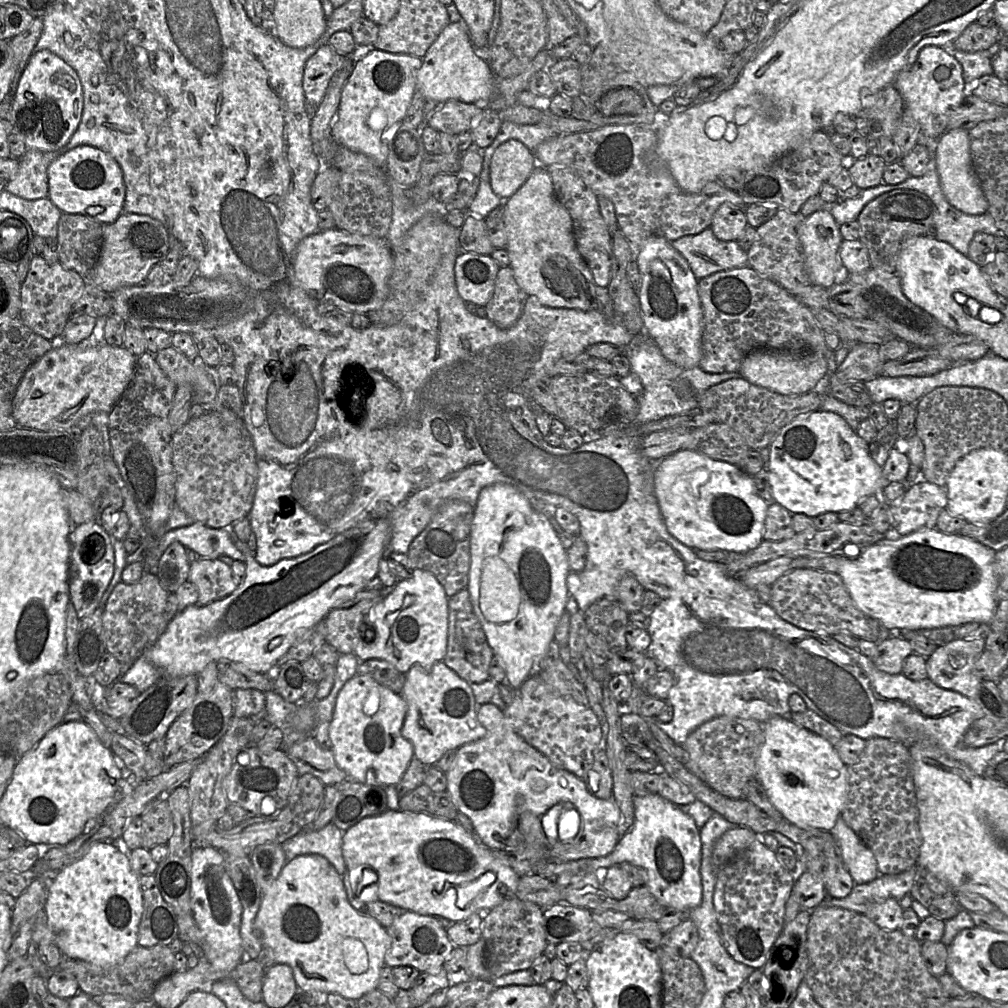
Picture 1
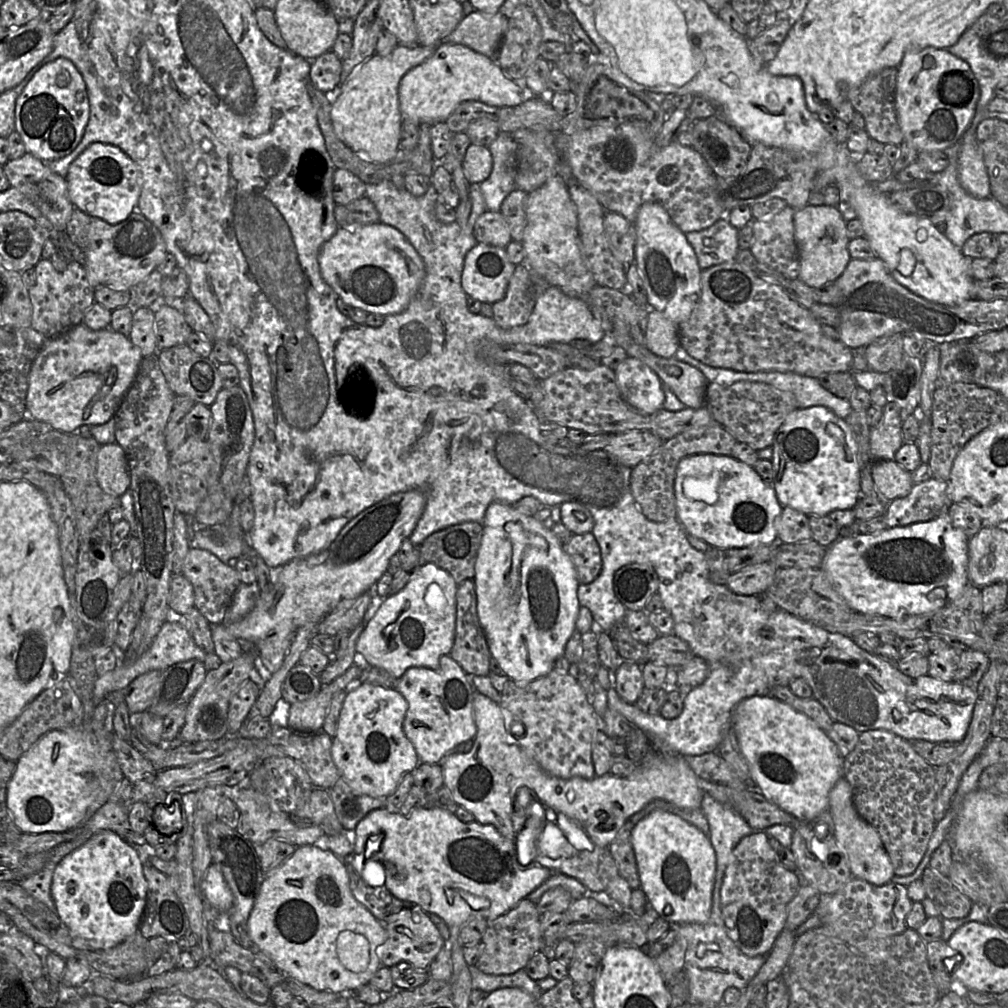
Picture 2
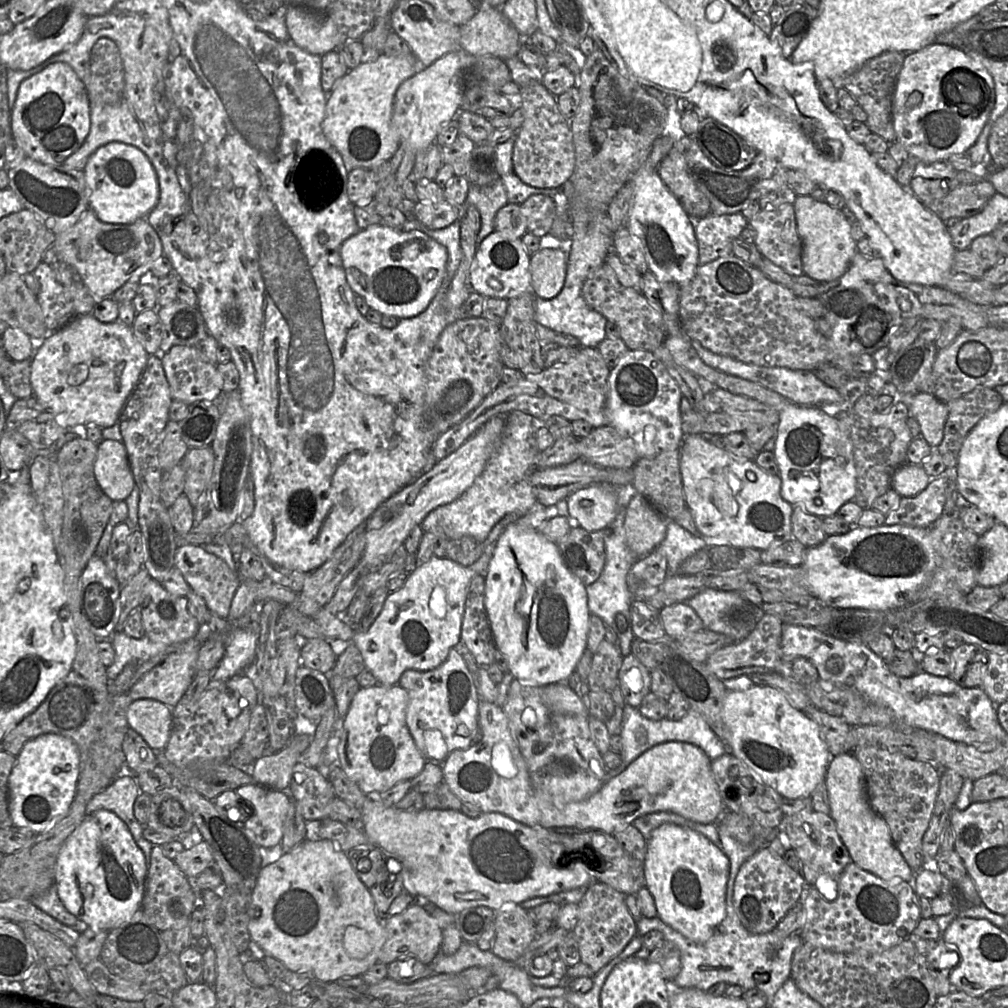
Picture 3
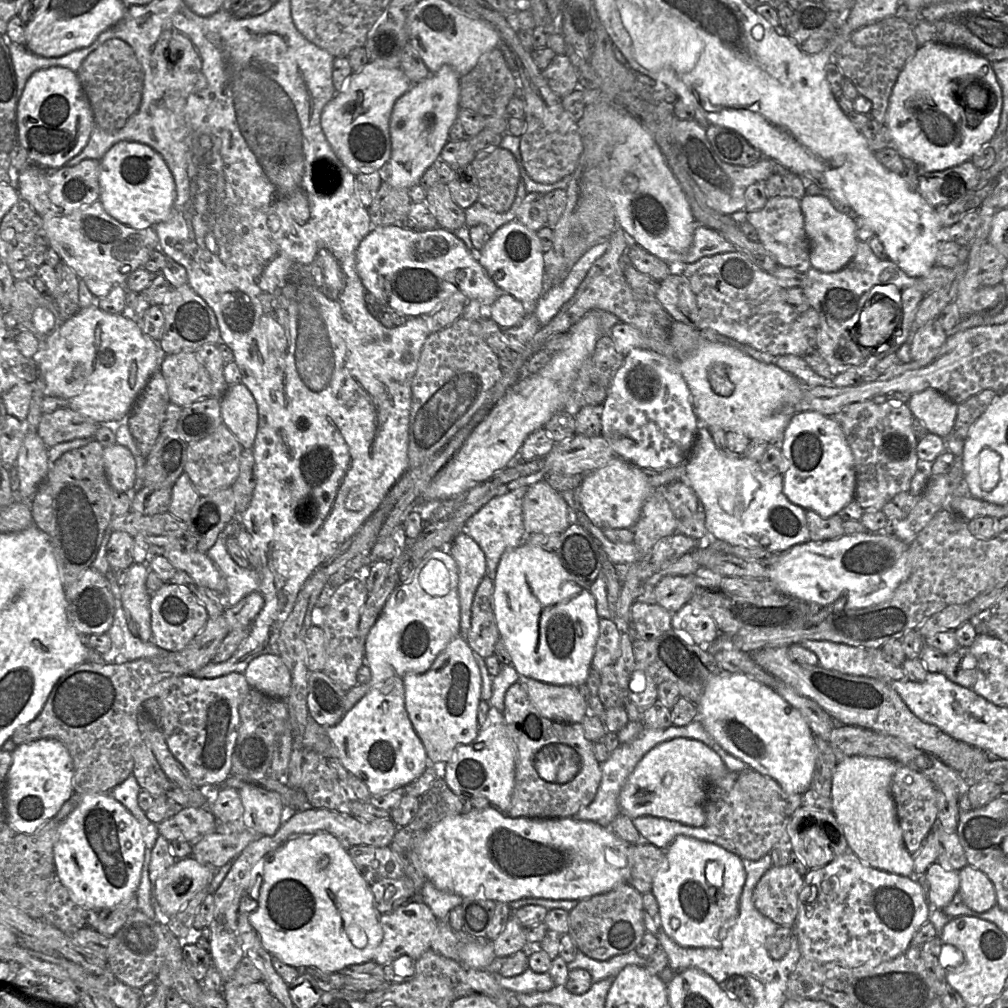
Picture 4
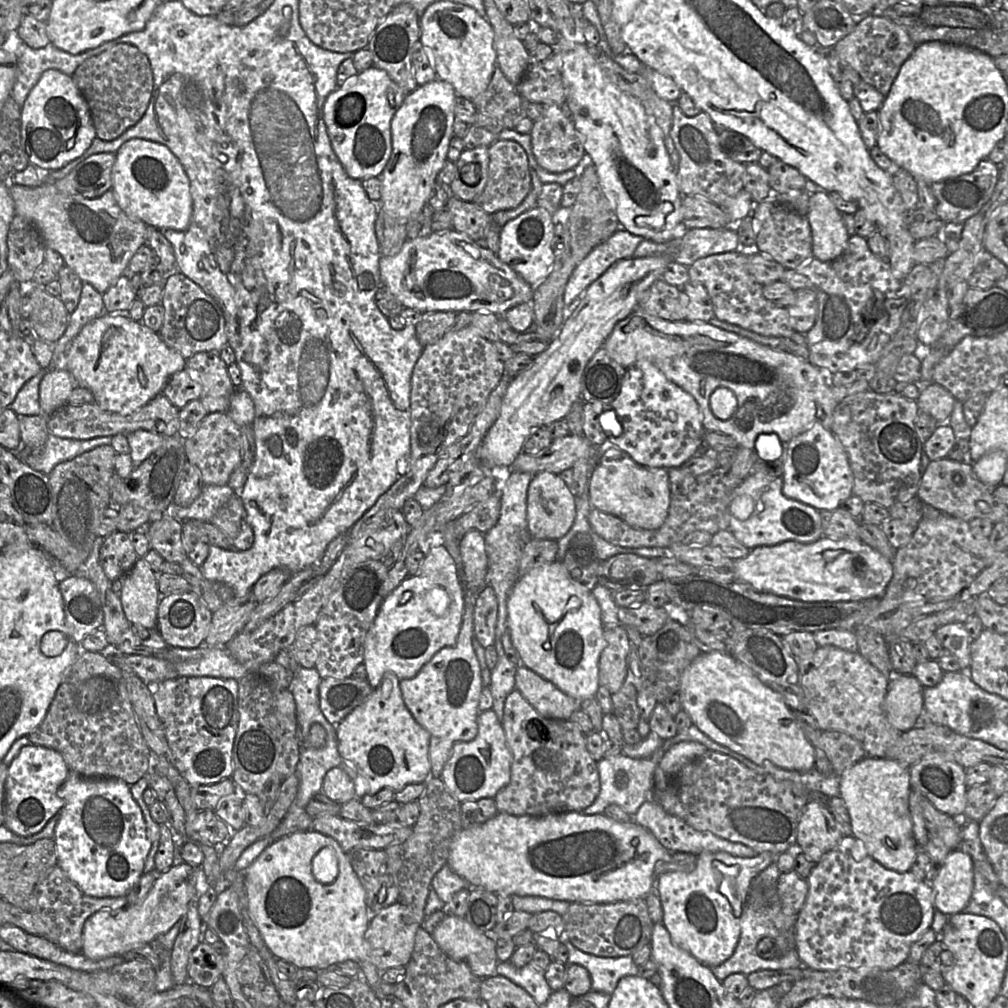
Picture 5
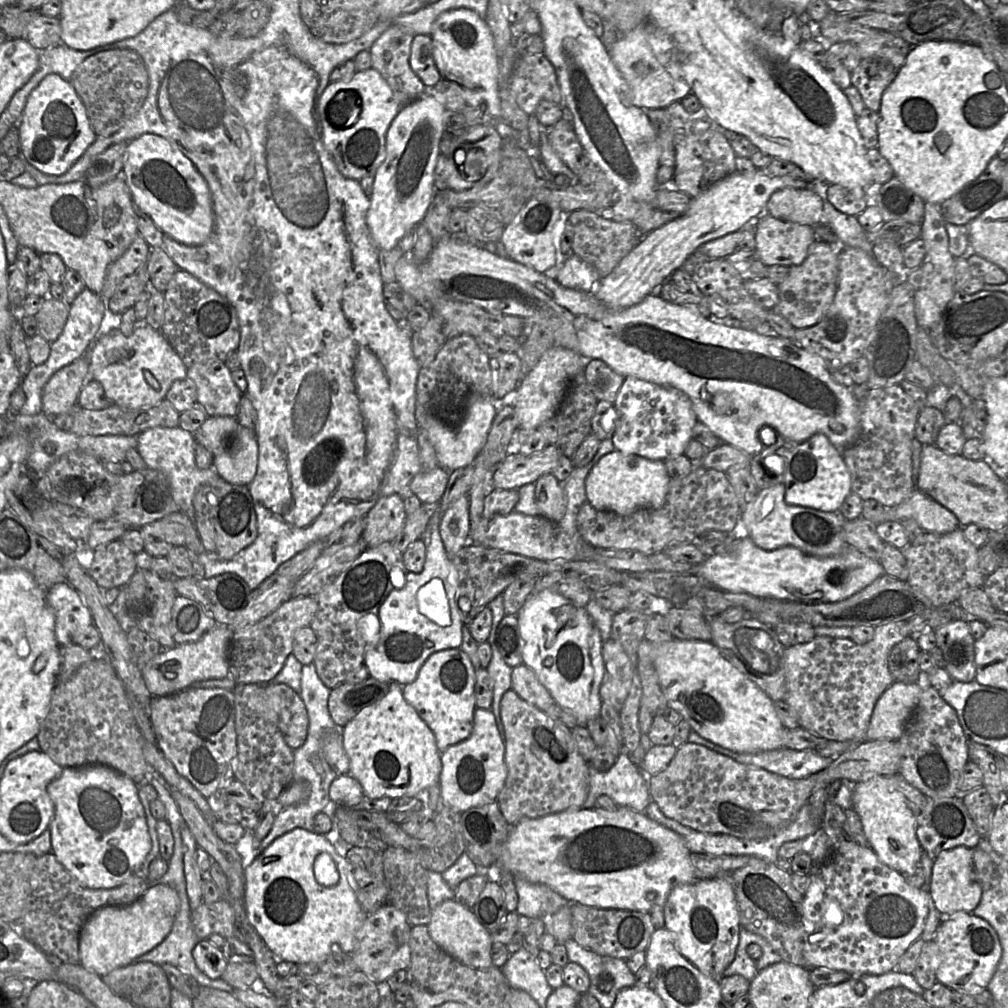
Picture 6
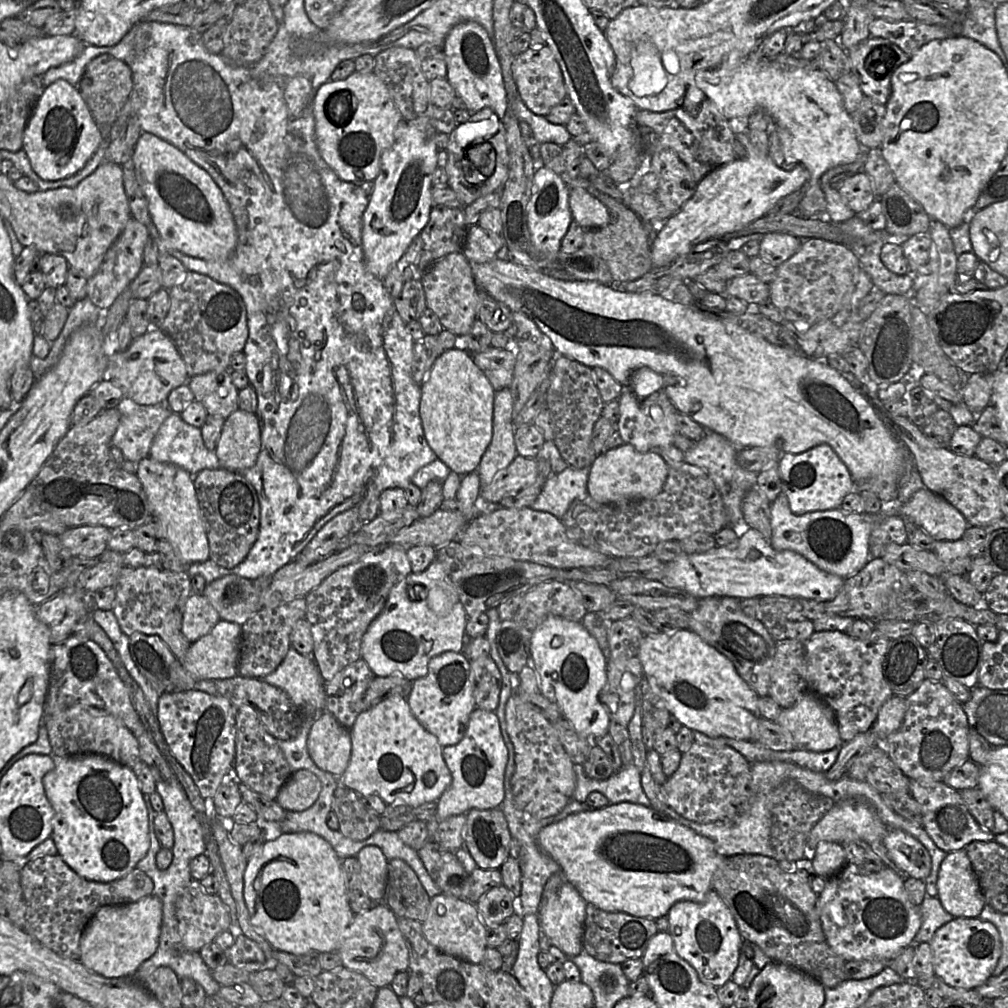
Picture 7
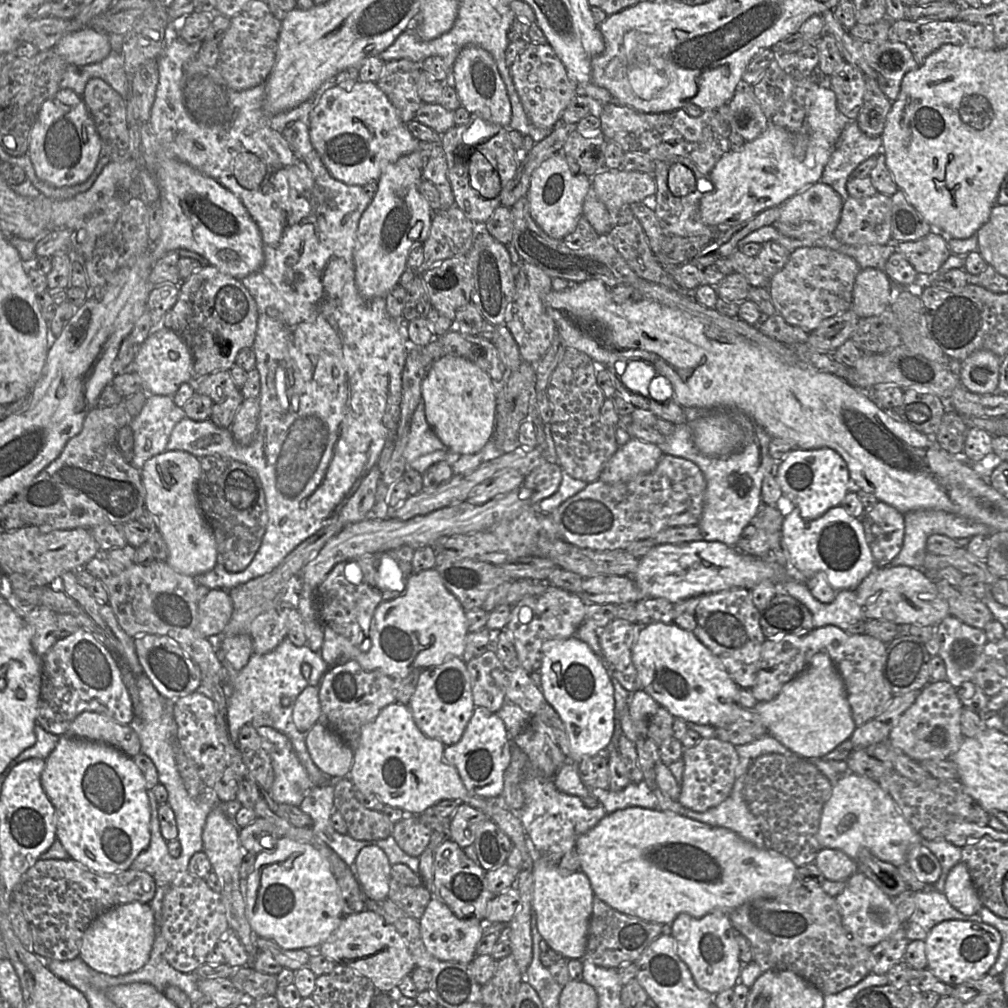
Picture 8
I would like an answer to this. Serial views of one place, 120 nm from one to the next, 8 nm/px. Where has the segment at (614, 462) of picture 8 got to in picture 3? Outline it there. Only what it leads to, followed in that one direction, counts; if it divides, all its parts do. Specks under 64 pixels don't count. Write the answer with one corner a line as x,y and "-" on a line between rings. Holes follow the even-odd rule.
590,484
565,500
568,518
589,532
607,529
617,517
617,492
611,485

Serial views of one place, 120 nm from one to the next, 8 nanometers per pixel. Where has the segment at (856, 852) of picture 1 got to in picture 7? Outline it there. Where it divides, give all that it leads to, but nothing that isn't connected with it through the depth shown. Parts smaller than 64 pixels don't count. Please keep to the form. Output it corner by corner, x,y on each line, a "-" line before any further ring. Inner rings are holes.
889,829
882,840
888,857
906,875
925,880
931,871
931,856
915,837
901,829

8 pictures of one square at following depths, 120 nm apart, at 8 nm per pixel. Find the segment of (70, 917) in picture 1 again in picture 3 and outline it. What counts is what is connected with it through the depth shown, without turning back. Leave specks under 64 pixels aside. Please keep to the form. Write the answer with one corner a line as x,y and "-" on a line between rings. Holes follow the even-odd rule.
101,809
86,815
64,842
57,857
54,884
70,913
92,930
109,932
141,909
146,875
144,853
127,825
115,813

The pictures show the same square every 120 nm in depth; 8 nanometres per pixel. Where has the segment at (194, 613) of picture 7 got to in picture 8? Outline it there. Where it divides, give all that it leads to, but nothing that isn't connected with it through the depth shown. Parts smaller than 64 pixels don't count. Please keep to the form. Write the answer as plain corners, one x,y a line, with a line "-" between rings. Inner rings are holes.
223,589
209,590
197,603
198,629
206,638
220,636
229,622
233,604
229,592

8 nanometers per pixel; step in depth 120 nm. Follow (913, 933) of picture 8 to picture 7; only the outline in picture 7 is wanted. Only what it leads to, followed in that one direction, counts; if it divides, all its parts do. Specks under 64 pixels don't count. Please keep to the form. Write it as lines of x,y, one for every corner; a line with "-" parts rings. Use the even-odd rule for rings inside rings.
926,892
919,907
921,925
914,937
914,943
929,942
938,928
954,919
953,916
943,908
937,896
931,897
927,895

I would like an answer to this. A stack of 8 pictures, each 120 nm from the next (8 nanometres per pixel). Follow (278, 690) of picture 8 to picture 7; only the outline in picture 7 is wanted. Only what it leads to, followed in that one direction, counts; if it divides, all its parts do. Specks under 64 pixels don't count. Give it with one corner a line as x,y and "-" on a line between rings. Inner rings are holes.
292,646
280,665
263,681
282,689
303,717
320,718
326,710
325,680
312,656
300,654

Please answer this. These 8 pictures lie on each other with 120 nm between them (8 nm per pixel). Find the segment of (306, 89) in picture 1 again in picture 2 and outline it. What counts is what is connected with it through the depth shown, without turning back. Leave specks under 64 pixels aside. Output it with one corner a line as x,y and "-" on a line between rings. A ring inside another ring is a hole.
331,50
310,62
309,80
311,84
323,92
339,90
342,70
341,60

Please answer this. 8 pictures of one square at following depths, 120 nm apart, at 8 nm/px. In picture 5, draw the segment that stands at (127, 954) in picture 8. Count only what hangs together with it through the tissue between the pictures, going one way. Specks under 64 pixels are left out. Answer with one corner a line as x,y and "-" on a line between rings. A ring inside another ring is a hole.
184,861
172,865
168,870
160,873
141,903
120,909
102,909
91,915
84,924
81,952
92,960
101,960
150,944
167,933
185,915
190,901
196,896
196,868
198,867
193,867

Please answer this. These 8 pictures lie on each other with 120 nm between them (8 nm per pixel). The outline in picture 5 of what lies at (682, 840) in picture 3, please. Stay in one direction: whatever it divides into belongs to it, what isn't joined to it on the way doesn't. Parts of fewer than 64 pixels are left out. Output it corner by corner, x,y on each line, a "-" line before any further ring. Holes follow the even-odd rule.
702,852
697,855
696,868
692,872
668,871
660,874
657,878
657,895
661,900
663,908
663,925
668,930
674,944
689,952
696,960
708,967
718,966
729,959
733,955
740,938
741,915
749,898
754,879
766,869
769,864
775,862
777,855
778,854
772,854
770,852
763,852
755,857
745,858
736,857
726,852

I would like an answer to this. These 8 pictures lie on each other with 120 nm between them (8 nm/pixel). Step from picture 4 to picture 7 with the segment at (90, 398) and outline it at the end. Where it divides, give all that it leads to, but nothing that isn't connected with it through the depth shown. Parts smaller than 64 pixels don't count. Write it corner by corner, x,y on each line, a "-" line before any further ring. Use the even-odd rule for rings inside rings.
152,327
145,334
135,337
124,351
111,349
107,378
115,382
130,404
166,404
169,393
187,383
185,362
172,339
160,328

